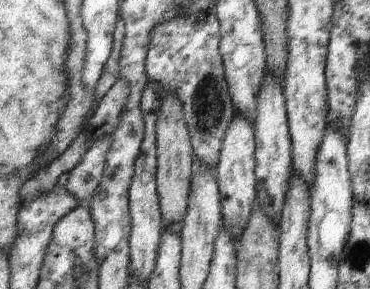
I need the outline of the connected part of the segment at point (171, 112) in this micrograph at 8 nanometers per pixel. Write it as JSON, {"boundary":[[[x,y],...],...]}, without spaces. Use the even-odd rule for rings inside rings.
{"boundary":[[[166,92],[160,97],[160,107],[155,123],[155,186],[159,203],[162,229],[173,230],[178,235],[187,208],[189,179],[194,168],[189,135],[180,102]]]}

